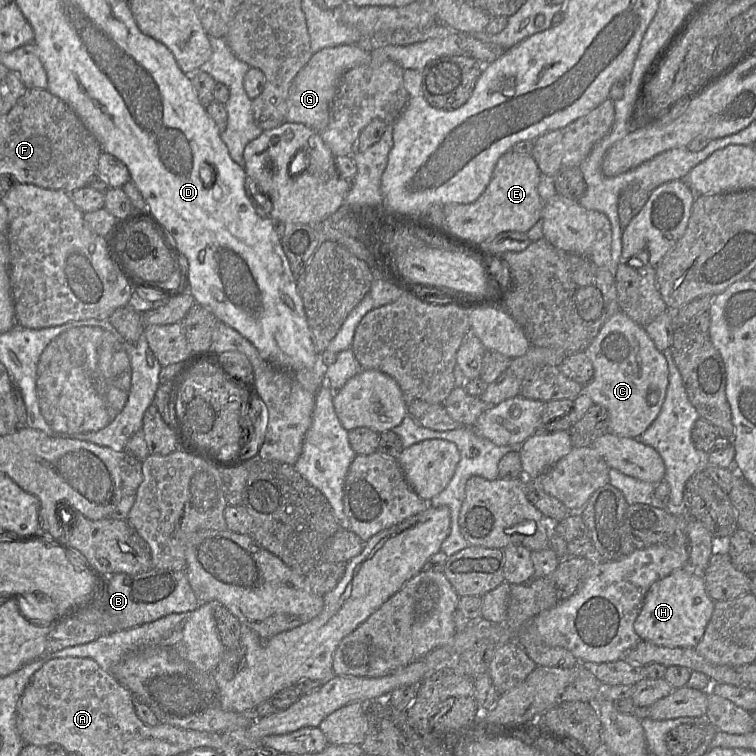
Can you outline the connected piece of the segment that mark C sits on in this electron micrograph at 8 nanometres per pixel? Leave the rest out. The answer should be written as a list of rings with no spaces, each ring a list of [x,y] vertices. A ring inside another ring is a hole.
[[[618,310],[585,349],[594,368],[592,380],[584,386],[594,404],[604,407],[609,416],[608,431],[615,435],[638,438],[661,411],[669,383],[667,361],[644,327]]]

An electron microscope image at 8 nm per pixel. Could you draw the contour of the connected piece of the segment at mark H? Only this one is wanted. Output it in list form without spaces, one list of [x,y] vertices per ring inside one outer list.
[[[678,569],[650,586],[633,627],[642,641],[668,648],[694,648],[703,637],[713,614],[714,604],[715,602],[706,592],[702,576],[693,574],[690,569]]]

